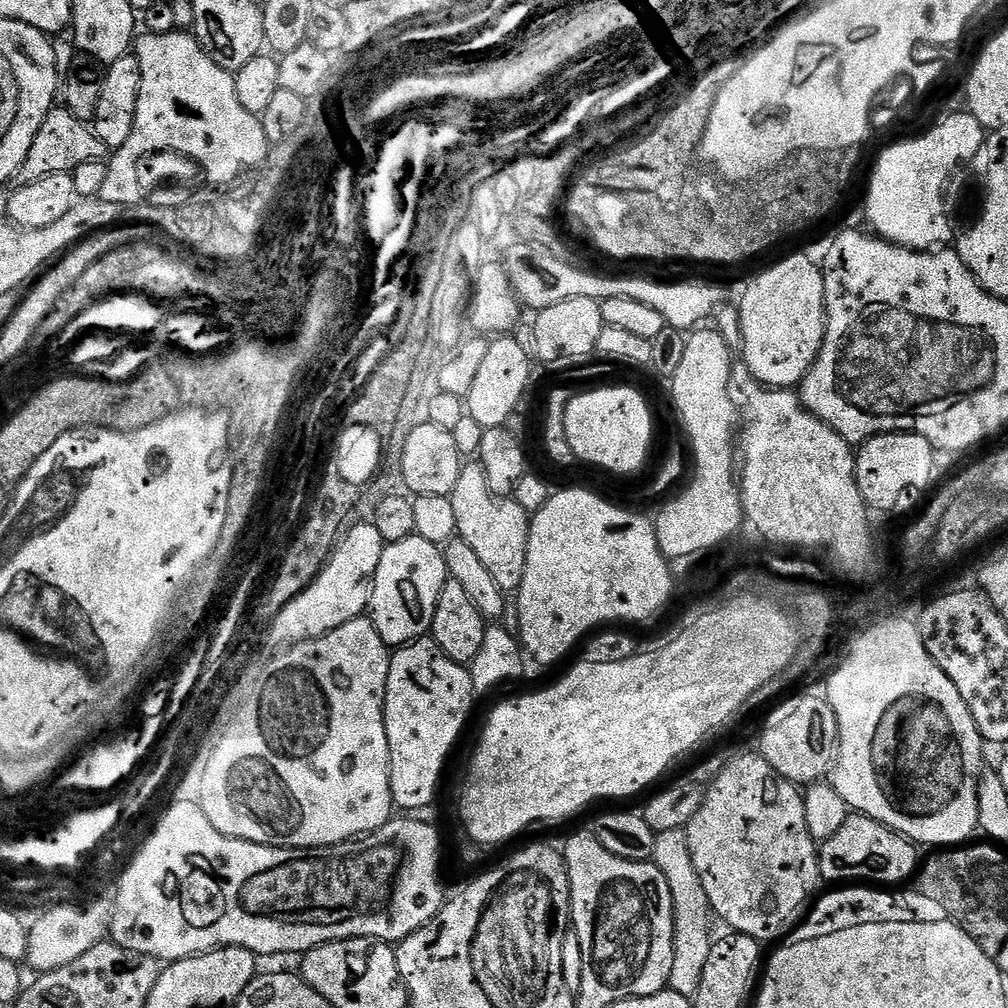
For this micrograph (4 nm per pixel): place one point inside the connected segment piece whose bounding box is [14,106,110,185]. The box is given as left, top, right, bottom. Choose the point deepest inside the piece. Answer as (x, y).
(64, 143)

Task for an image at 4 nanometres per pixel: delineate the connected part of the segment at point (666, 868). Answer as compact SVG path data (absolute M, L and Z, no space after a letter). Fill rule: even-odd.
M679 828L657 832L651 863L656 864L658 870L662 870L662 878L666 878L666 886L670 886L674 910L674 966L670 970L668 988L692 998L702 982L702 970L706 970L706 958L710 958L710 950L714 943L714 913L706 898L702 878L698 878L698 870L694 870L694 858L690 858L687 831Z

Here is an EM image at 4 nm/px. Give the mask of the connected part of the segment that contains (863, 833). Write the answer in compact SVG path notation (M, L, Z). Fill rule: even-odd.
M849 814L842 828L833 837L823 841L818 848L820 875L825 881L867 882L872 886L903 885L911 881L918 871L917 845L907 836L893 832L874 818ZM904 880L904 881L903 881Z

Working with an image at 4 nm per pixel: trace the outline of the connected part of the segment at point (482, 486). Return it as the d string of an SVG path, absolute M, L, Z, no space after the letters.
M468 462L461 467L451 497L456 535L461 536L477 552L490 578L498 582L503 592L515 593L522 582L522 574L526 574L530 514L522 510L514 498L492 493L490 486L486 486L486 470L482 470L479 462Z

